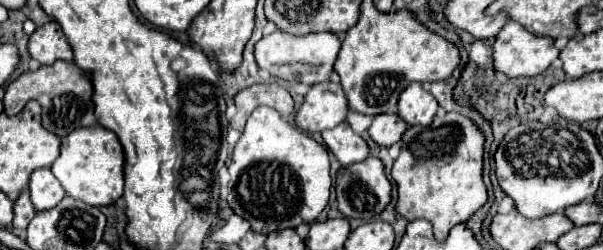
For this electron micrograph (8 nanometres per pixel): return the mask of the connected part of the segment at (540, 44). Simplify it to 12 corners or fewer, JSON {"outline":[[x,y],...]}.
{"outline":[[510,20],[492,44],[496,72],[542,74],[558,56],[554,38]]}

